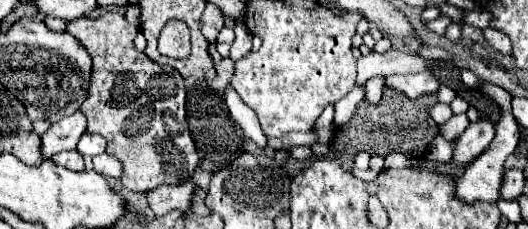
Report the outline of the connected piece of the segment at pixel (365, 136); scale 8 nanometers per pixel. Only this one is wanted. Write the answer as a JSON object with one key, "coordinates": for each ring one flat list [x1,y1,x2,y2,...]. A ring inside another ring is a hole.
{"coordinates":[[385,87,383,97,377,105,371,105,367,101,361,101,345,125,335,129,333,141,329,145,329,159,337,159,343,163,343,167,349,171,353,165,353,159,359,151,367,151,369,155,389,155,389,153,409,153,413,157,421,157,427,153,431,141,439,135,439,127,431,121,429,109,437,103,435,95,423,95,421,99,409,101,401,91]]}

